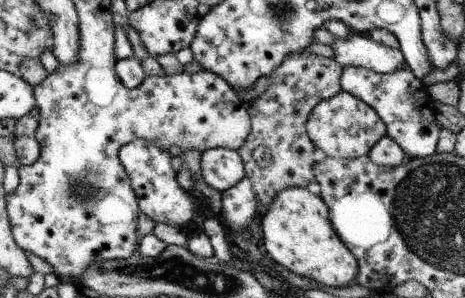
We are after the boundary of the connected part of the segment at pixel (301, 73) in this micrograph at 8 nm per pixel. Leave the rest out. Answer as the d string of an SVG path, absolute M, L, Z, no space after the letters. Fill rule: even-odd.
M308 52L292 54L269 78L263 81L263 93L250 102L252 130L250 136L238 151L242 154L243 161L246 163L246 176L250 178L253 190L259 195L260 204L263 204L266 208L272 205L274 198L284 189L306 189L316 178L315 166L317 163L314 160L316 144L312 142L311 136L308 135L307 122L320 102L336 97L342 92L342 76L343 67L334 58L325 58ZM258 146L266 146L270 149L272 165L268 168L260 168L252 157L252 151Z

